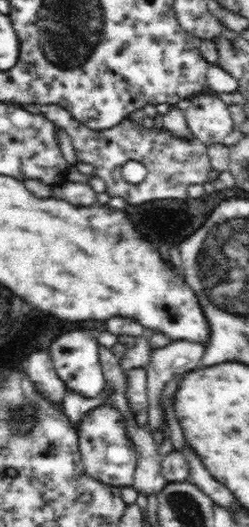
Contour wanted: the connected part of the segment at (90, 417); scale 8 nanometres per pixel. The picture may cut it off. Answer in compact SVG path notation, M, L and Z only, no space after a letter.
M100 405L84 416L79 424L77 436L86 474L109 484L109 486L130 486L136 469L135 446L126 432L126 421L113 406Z

